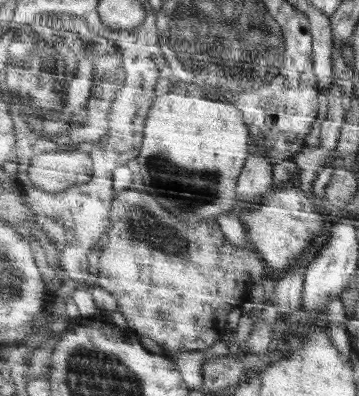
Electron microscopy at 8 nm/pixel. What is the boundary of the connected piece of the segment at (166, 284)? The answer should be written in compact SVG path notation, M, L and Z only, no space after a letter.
M143 187L119 193L112 215L113 228L107 233L109 243L101 249L98 283L118 300L127 328L139 341L156 341L173 353L206 350L219 343L227 333L229 315L245 303L251 287L271 271L258 251L233 245L216 220L205 221L200 227L185 225Z

